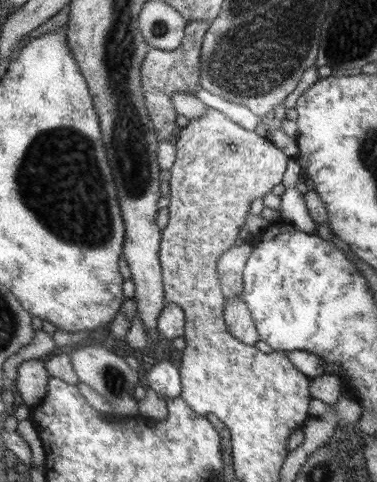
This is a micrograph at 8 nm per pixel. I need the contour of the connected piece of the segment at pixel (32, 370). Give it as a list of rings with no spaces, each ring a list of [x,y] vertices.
[[[39,360],[22,362],[17,371],[17,387],[25,405],[40,405],[48,394],[48,368]]]

